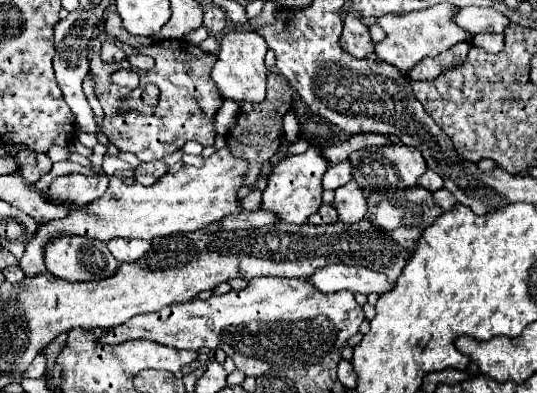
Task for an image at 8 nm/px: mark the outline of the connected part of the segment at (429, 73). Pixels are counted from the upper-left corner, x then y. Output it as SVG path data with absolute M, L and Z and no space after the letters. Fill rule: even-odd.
M458 42L456 46L452 46L450 50L434 56L434 58L422 58L414 68L412 72L408 74L412 80L432 80L436 78L438 74L442 74L446 68L462 62L462 58L466 56L470 48L470 42Z

